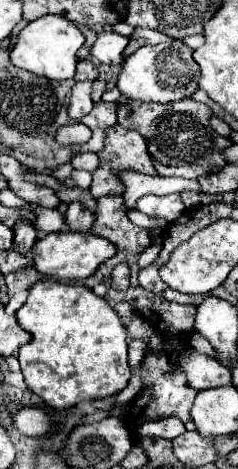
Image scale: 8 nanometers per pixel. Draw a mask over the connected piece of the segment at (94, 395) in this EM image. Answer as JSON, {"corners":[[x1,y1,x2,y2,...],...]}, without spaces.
{"corners":[[44,278,30,288,26,304,16,312,16,318,24,330,32,334,32,340,18,350,24,380,28,388,38,394,54,410,66,410,82,400,100,400,114,396,126,388,130,380,128,368,128,336,120,316,114,308,90,288,78,284,64,284,52,278]]}

